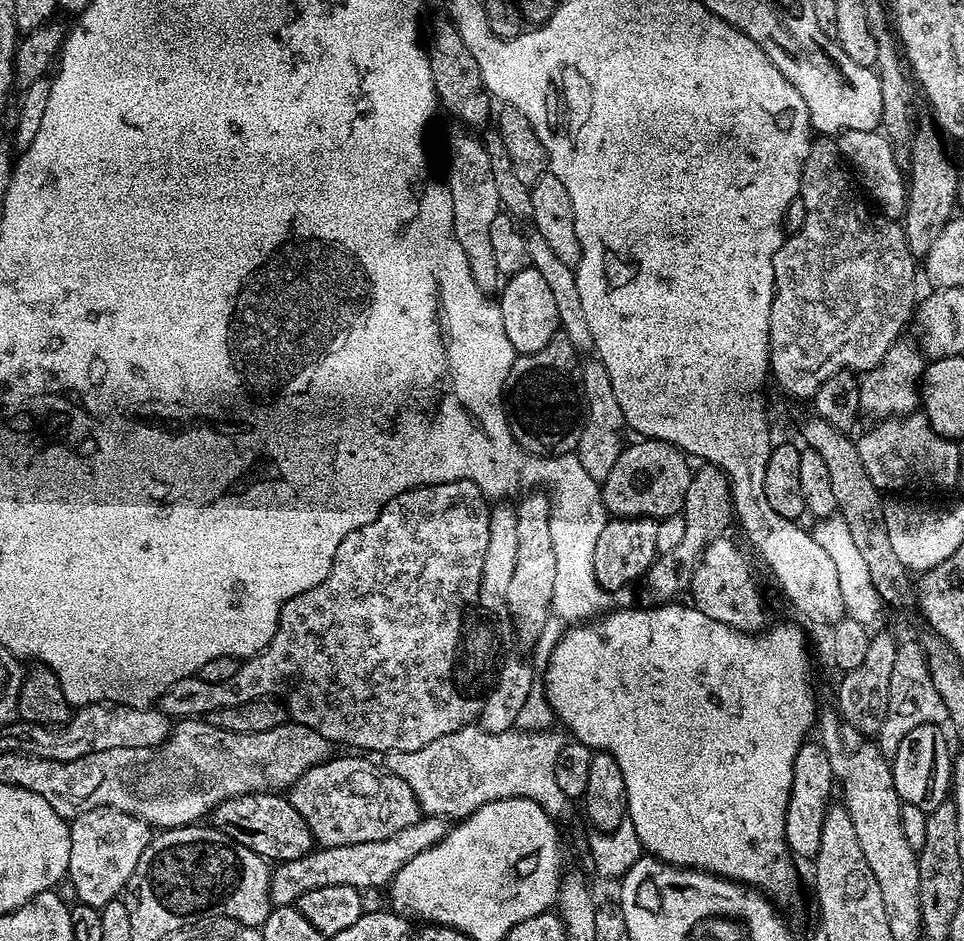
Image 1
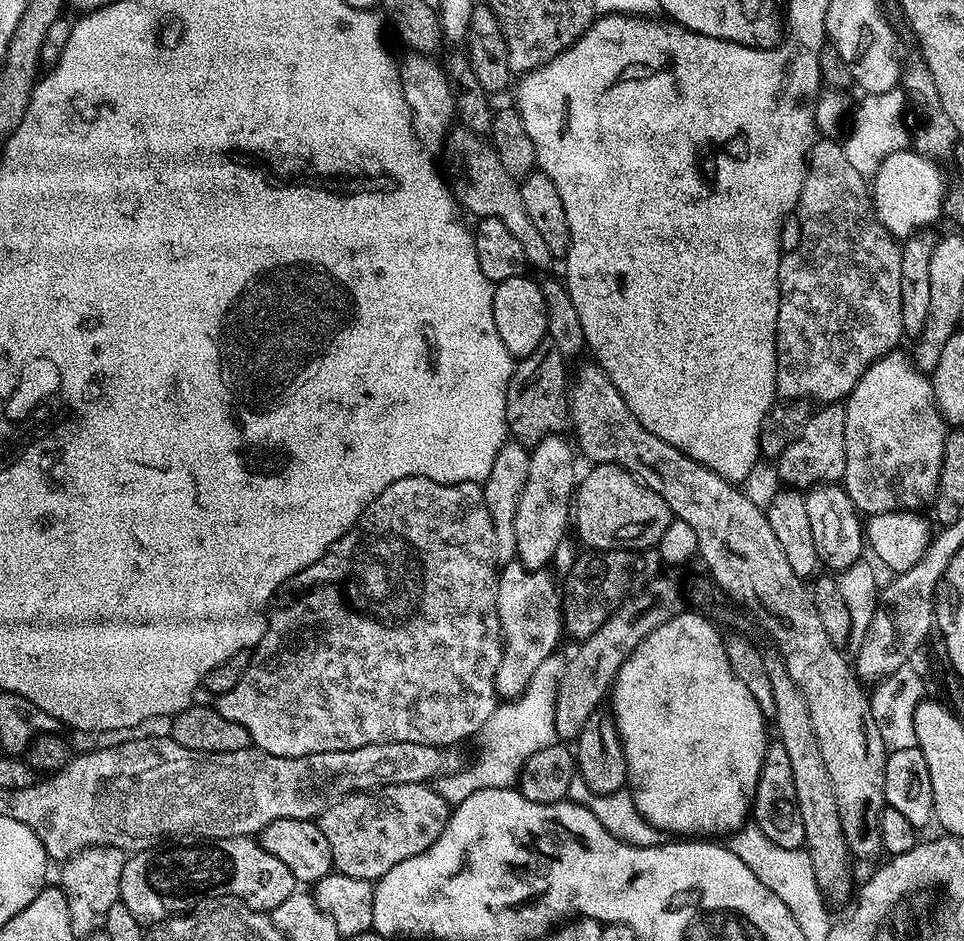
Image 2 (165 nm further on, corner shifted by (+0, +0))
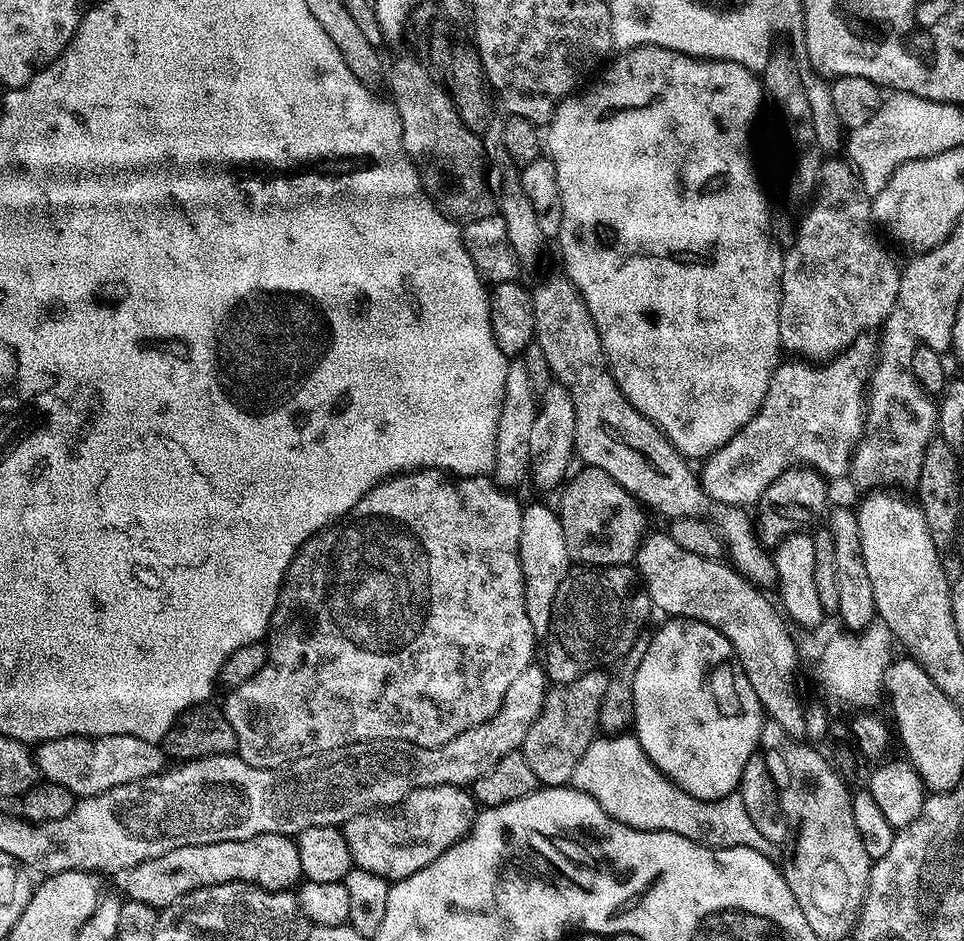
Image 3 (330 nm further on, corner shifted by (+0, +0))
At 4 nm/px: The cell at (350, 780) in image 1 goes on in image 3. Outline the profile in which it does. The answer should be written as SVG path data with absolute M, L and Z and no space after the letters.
M439 784L414 790L397 804L358 814L342 825L342 831L355 867L395 882L430 866L434 858L446 854L450 846L467 836L476 821L477 811L476 798L467 787Z

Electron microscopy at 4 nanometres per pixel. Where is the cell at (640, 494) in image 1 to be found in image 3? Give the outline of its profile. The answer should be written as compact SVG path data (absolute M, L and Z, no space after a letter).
M587 466L581 469L576 477L573 475L563 485L559 493L558 515L569 557L580 566L631 565L636 559L636 551L646 539L645 509L636 497L614 482L606 470Z

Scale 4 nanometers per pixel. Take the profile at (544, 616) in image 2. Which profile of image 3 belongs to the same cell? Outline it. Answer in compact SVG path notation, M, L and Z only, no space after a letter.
M532 504L523 509L519 558L530 622L537 634L547 633L548 620L552 617L552 599L558 594L558 586L562 586L562 578L566 578L570 570L566 538L562 534L562 522L555 507Z

